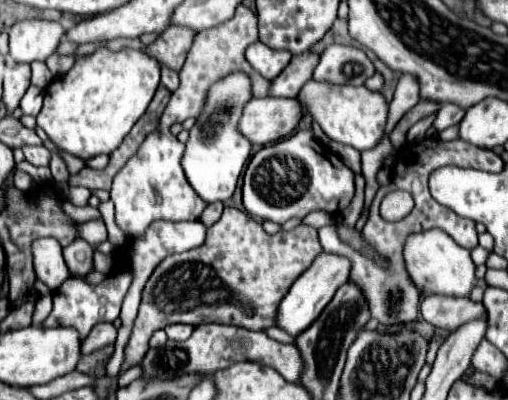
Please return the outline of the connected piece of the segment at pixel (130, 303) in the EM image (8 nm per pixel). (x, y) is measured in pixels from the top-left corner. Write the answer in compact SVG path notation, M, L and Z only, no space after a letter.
M154 221L148 231L144 233L144 237L140 237L138 241L134 241L134 247L130 251L132 255L132 269L134 269L134 281L132 281L132 287L124 299L124 305L122 305L122 313L120 313L120 329L118 329L118 339L114 343L114 353L110 355L110 361L106 361L106 377L116 377L120 373L120 367L122 367L122 361L124 361L124 349L128 345L128 339L130 339L130 333L132 333L132 325L134 325L134 319L136 319L136 313L138 313L138 305L140 305L140 295L142 295L142 289L144 289L144 283L148 281L150 273L154 271L154 267L168 255L172 253L182 253L182 251L190 251L194 247L200 247L206 239L206 225L202 221L180 221L180 223L172 223L172 221Z

